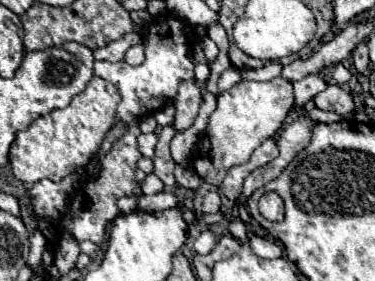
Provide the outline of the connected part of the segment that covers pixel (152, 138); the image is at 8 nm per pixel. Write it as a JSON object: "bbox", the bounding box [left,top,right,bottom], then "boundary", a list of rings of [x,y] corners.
{"bbox":[137,133,157,157],"boundary":[[[145,133],[137,139],[139,143],[139,151],[145,155],[145,157],[153,157],[155,153],[155,145],[157,145],[157,135],[155,133]]]}

